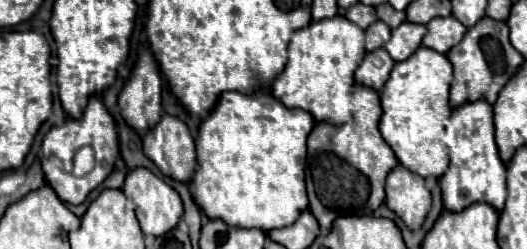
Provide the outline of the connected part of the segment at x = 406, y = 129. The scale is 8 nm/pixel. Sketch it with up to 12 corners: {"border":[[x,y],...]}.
{"border":[[420,46],[380,92],[398,162],[440,178],[450,60]]}

